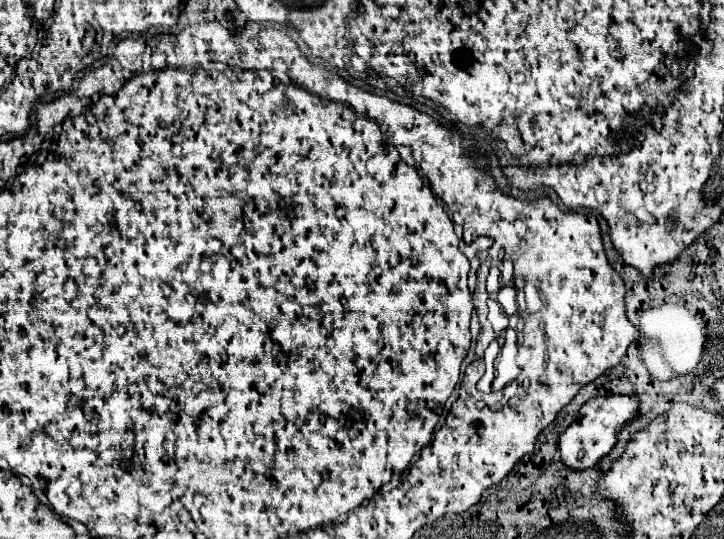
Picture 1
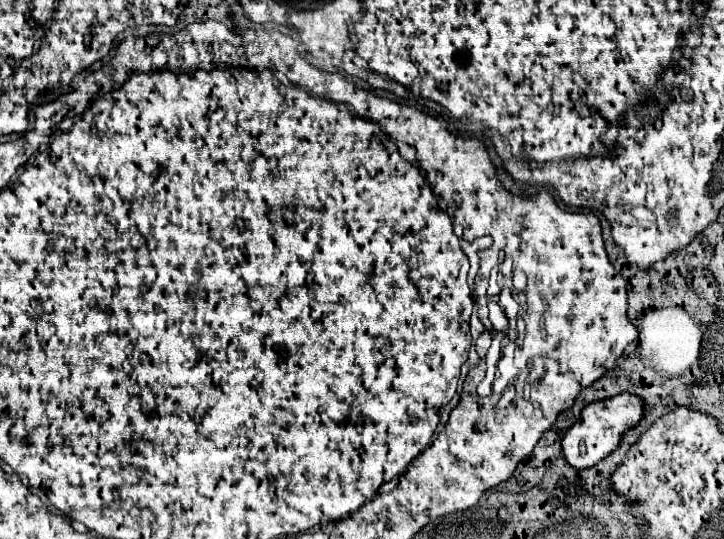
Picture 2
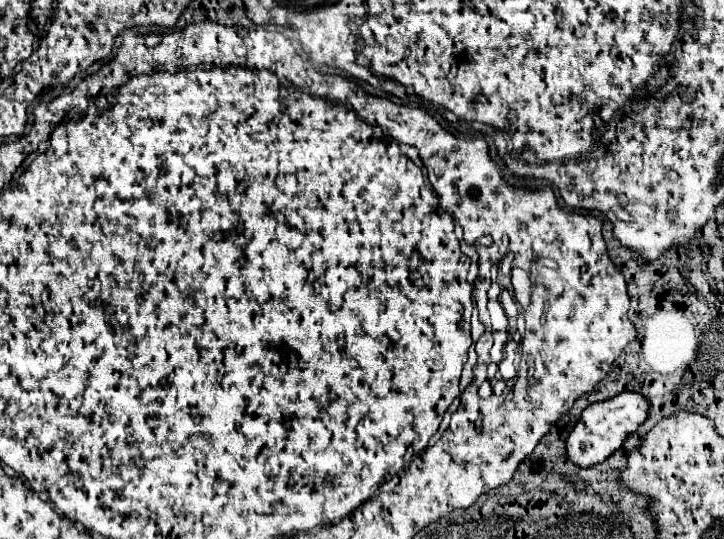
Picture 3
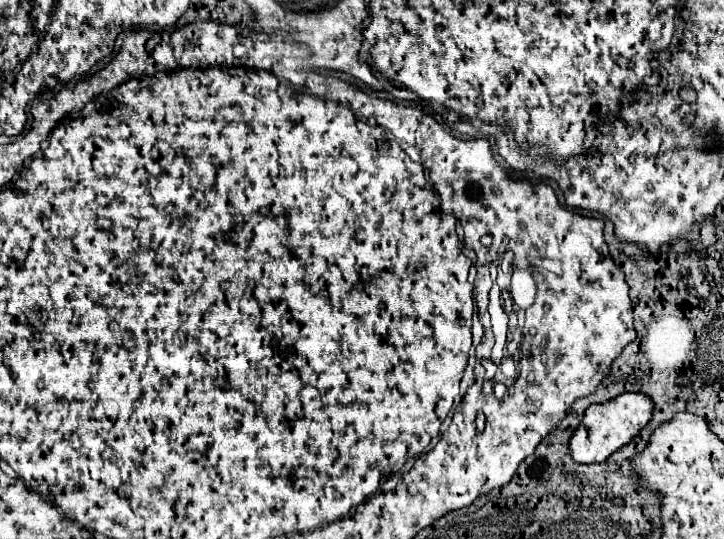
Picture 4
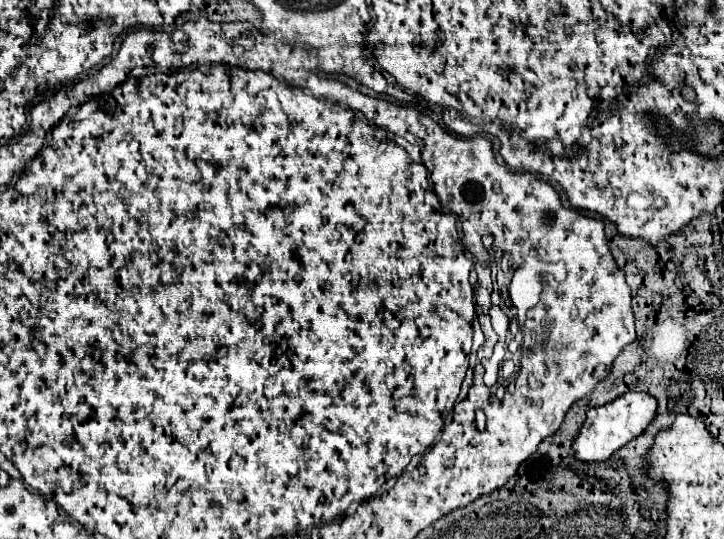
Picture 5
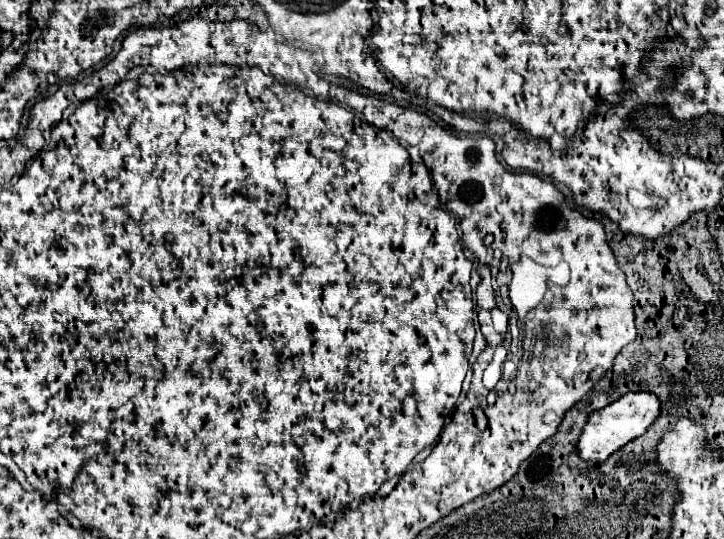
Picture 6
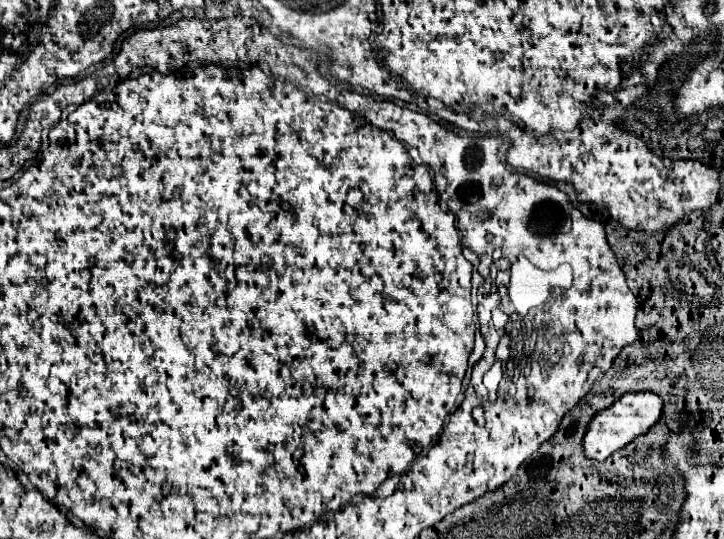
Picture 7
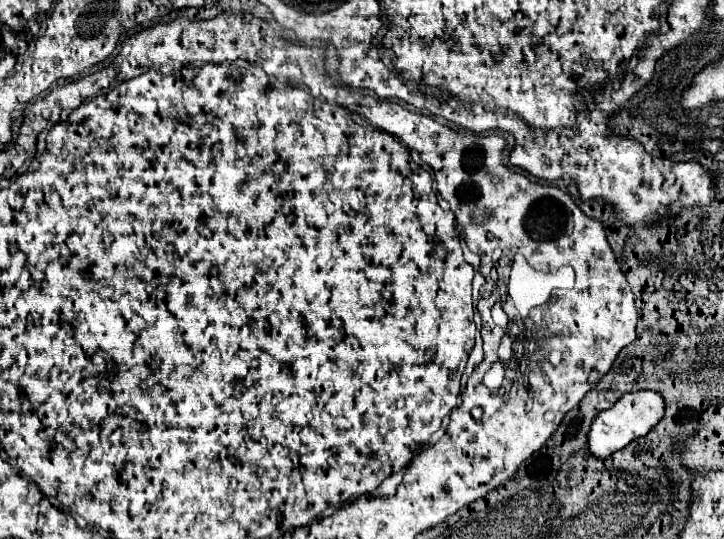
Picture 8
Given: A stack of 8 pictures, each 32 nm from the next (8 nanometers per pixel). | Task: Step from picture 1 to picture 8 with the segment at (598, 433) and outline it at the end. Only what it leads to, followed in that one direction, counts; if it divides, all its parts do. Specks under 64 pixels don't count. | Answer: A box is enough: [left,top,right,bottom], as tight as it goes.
[588,390,664,458]

